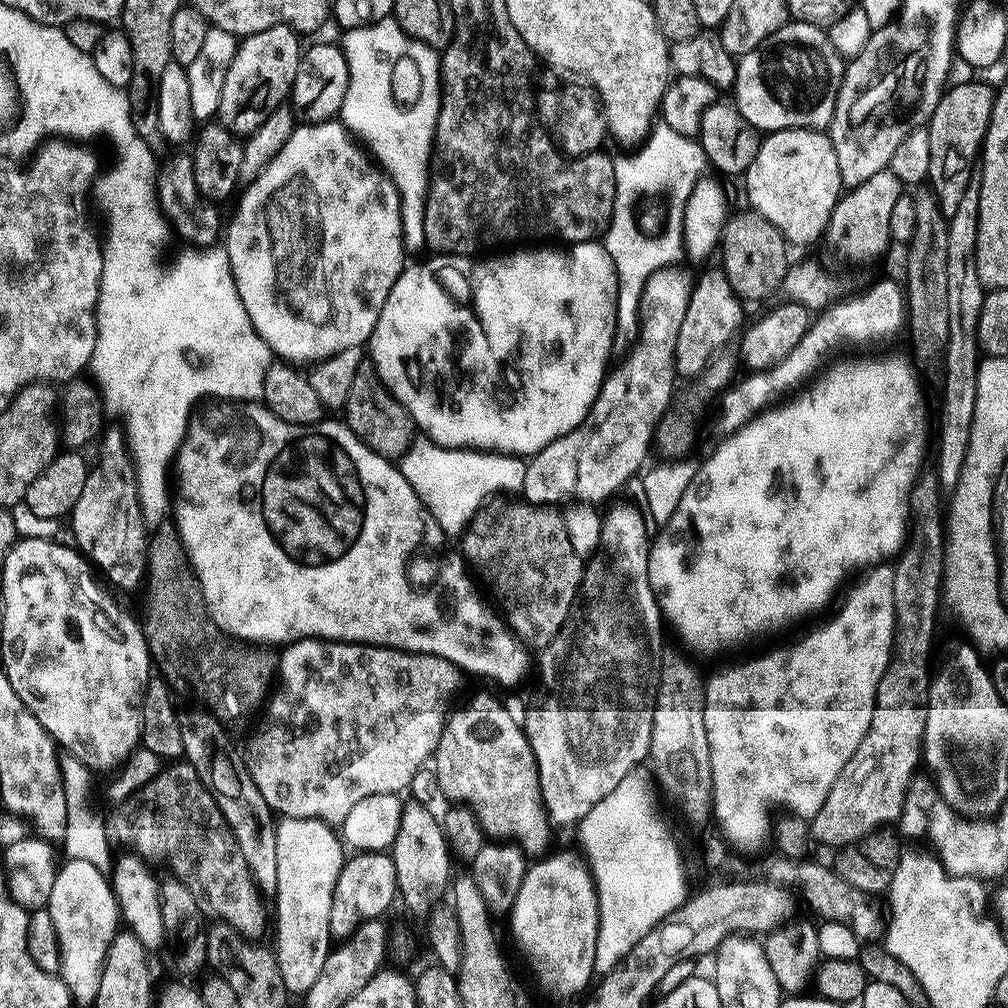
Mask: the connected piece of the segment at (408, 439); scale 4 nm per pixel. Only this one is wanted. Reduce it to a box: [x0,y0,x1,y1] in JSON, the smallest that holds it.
[346,362,418,462]

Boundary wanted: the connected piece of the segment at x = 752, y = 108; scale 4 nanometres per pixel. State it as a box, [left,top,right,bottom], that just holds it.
[734,22,845,134]

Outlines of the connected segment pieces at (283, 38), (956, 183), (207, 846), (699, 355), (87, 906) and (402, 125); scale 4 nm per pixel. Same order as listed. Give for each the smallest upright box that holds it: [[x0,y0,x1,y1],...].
[[218,24,302,136],[926,84,994,217],[106,764,270,938],[674,267,741,377],[47,859,122,1006],[338,18,440,253]]

